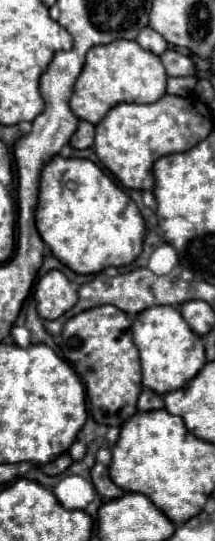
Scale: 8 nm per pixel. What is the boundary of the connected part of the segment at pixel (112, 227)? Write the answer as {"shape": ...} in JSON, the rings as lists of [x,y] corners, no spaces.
{"shape":[[[60,155],[42,171],[36,227],[54,257],[78,275],[130,265],[142,253],[146,233],[136,203],[96,163],[90,159],[64,159]]]}

